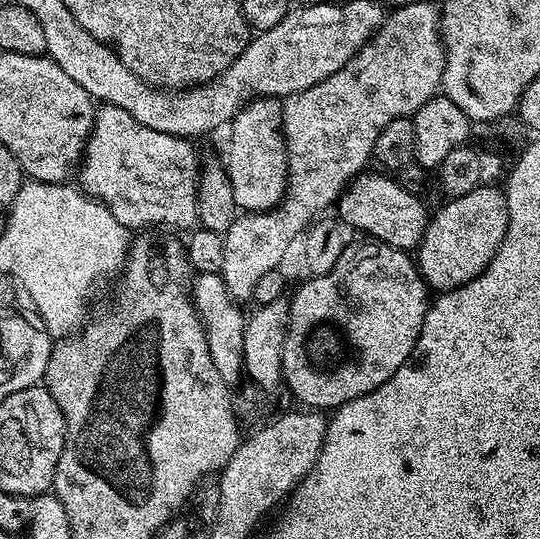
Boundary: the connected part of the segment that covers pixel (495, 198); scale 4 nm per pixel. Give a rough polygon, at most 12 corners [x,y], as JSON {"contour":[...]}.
{"contour":[[478,186],[429,216],[427,288],[451,291],[496,257],[505,190]]}

